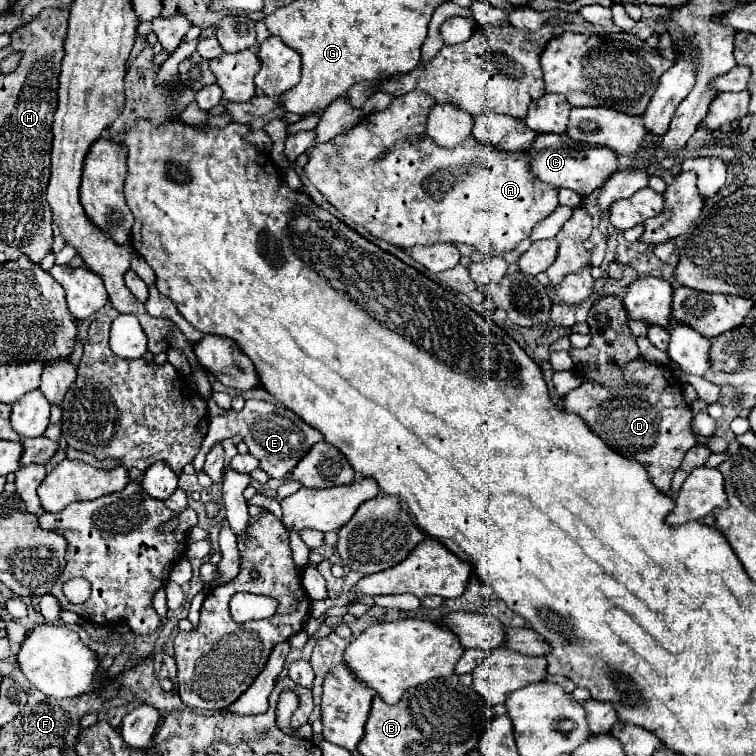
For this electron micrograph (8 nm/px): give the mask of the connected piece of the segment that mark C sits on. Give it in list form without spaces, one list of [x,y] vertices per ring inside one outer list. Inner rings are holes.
[[[542,133],[536,137],[530,149],[530,159],[532,159],[532,171],[536,177],[540,177],[544,183],[552,187],[566,187],[572,189],[580,195],[590,195],[594,189],[602,187],[604,181],[618,169],[618,155],[612,153],[608,147],[592,147],[584,145],[578,141],[572,141],[562,135],[552,135],[552,133]]]

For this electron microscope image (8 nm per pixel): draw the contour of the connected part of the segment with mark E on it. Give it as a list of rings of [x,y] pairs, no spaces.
[[[250,399],[250,401],[246,401],[244,409],[238,413],[230,409],[224,415],[210,417],[208,435],[202,441],[202,447],[200,447],[198,455],[194,457],[194,463],[192,463],[196,473],[200,473],[204,459],[206,459],[206,453],[216,445],[216,441],[220,443],[228,437],[234,437],[236,433],[240,433],[244,437],[244,443],[248,445],[250,453],[260,461],[260,469],[266,471],[274,479],[284,479],[300,463],[300,459],[310,451],[310,447],[324,439],[318,429],[314,429],[312,425],[302,421],[296,413],[292,413],[284,405],[274,405],[274,403]]]

